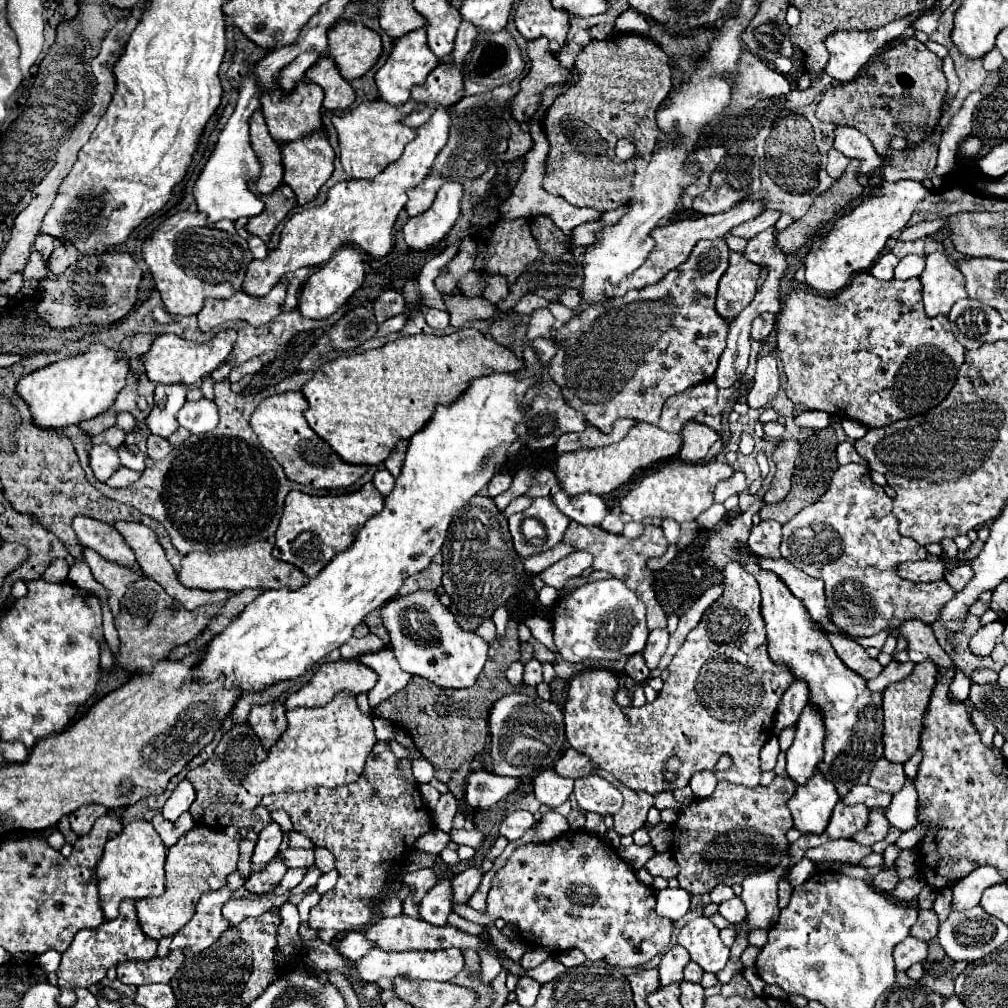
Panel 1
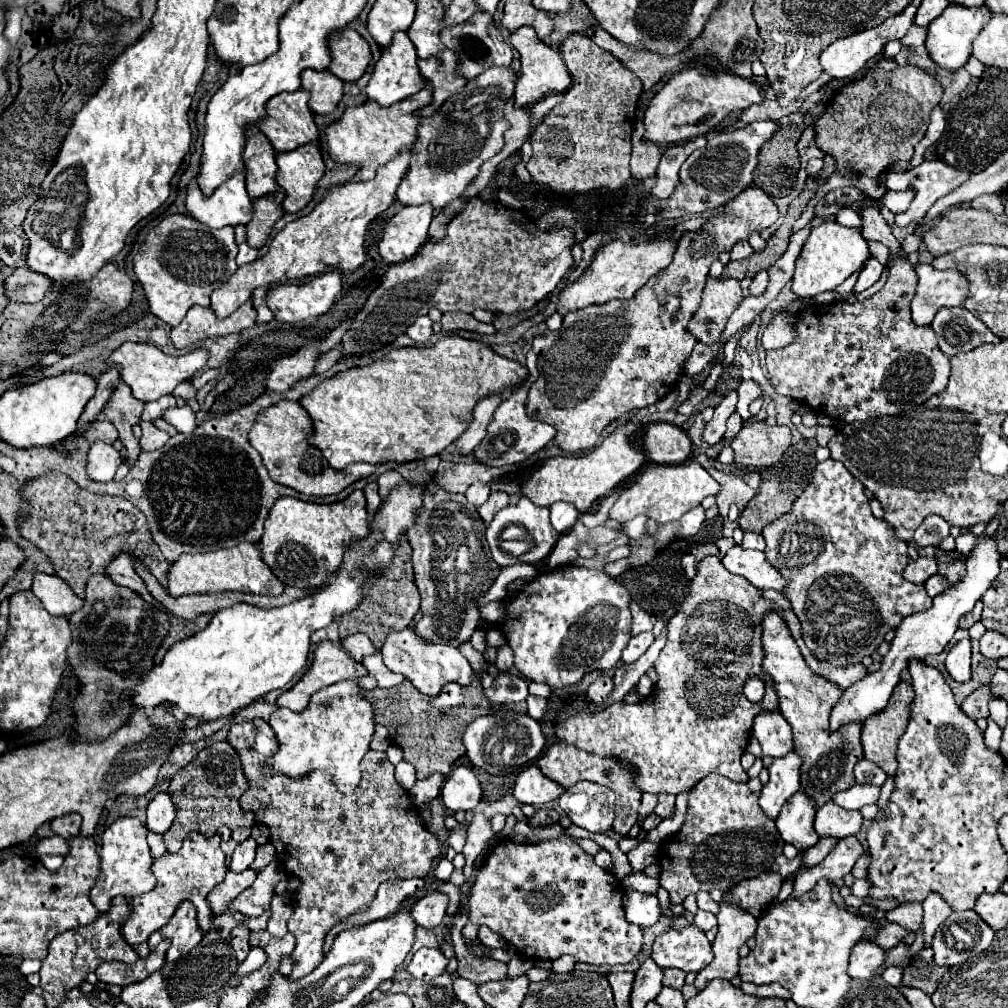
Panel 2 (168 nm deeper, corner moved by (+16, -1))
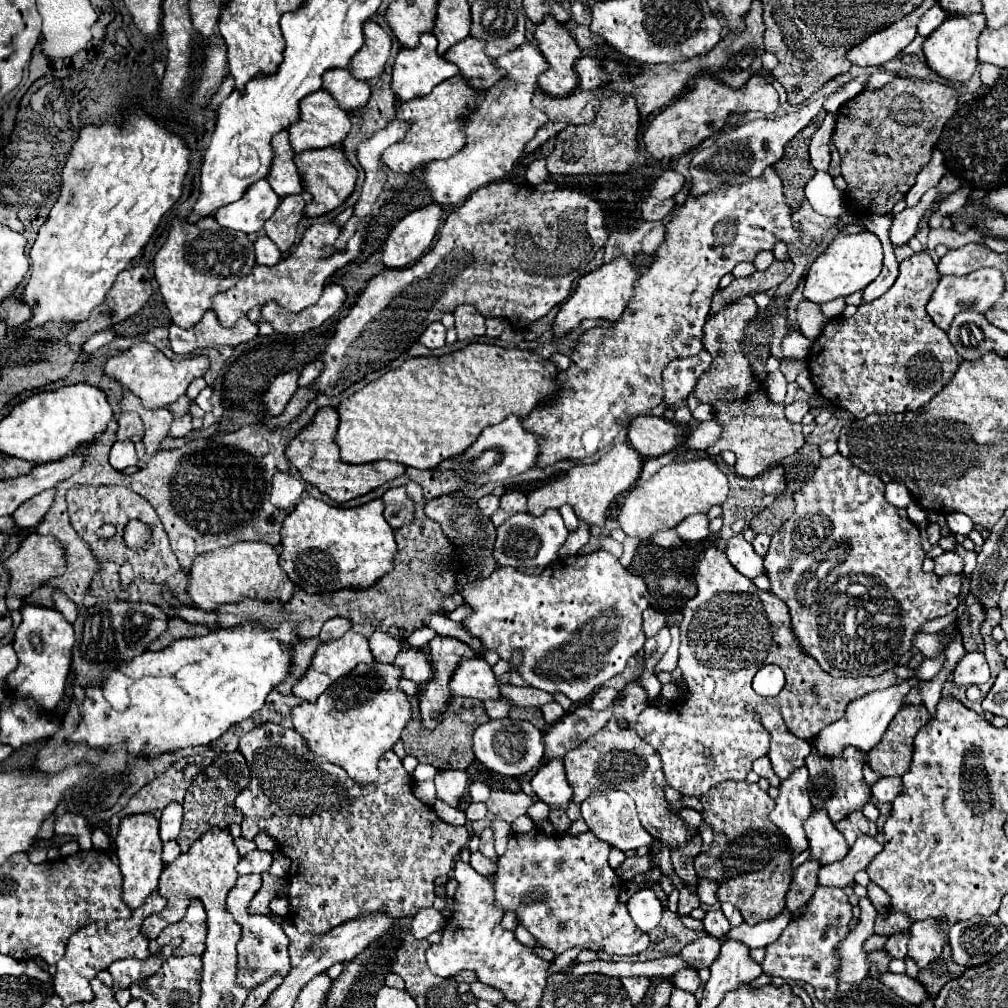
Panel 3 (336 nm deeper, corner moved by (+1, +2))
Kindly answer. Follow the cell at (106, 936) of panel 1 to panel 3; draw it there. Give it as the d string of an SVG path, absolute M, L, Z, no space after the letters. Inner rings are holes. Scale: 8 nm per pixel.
M153 893L151 897L147 897L145 905L141 905L139 909L133 909L131 919L99 921L99 923L91 923L91 925L79 929L77 933L73 933L69 937L69 943L67 943L63 959L57 963L57 973L53 975L55 993L63 999L63 1003L71 1005L71 1003L77 1003L77 1001L91 1001L93 991L91 991L89 981L99 971L107 969L113 961L127 959L127 957L147 959L151 953L149 953L149 947L147 947L147 937L141 933L141 925L149 915L161 913L165 905L167 905L167 901L161 895Z

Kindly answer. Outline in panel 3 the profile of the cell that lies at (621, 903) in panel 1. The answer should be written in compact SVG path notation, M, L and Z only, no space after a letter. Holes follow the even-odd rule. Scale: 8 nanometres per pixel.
M531 829L529 833L513 833L507 845L507 853L499 857L499 871L495 875L495 903L501 909L513 909L519 923L547 949L561 955L571 947L589 947L589 943L601 945L603 951L615 955L637 955L647 951L649 937L643 933L627 913L627 907L619 903L621 879L609 867L607 857L613 847L595 837L591 831L577 837L571 835L547 835L541 829Z

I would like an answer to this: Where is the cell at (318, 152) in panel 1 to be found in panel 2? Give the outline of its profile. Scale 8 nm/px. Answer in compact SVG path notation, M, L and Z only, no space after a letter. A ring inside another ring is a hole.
M304 144L290 152L276 154L276 182L286 192L284 210L300 212L312 198L316 182L324 174L324 160L316 144Z

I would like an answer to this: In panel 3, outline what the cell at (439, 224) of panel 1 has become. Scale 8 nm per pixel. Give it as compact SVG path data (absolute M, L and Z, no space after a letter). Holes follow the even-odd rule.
M429 205L405 215L385 239L381 257L385 267L403 269L419 261L433 243L441 215L439 205Z

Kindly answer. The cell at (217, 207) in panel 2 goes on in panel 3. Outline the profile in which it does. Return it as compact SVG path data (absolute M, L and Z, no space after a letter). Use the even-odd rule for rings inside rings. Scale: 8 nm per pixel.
M259 179L247 189L243 199L217 209L213 217L217 219L219 225L227 229L257 233L263 229L263 223L275 213L279 203L281 199L275 195L269 183L265 179Z

